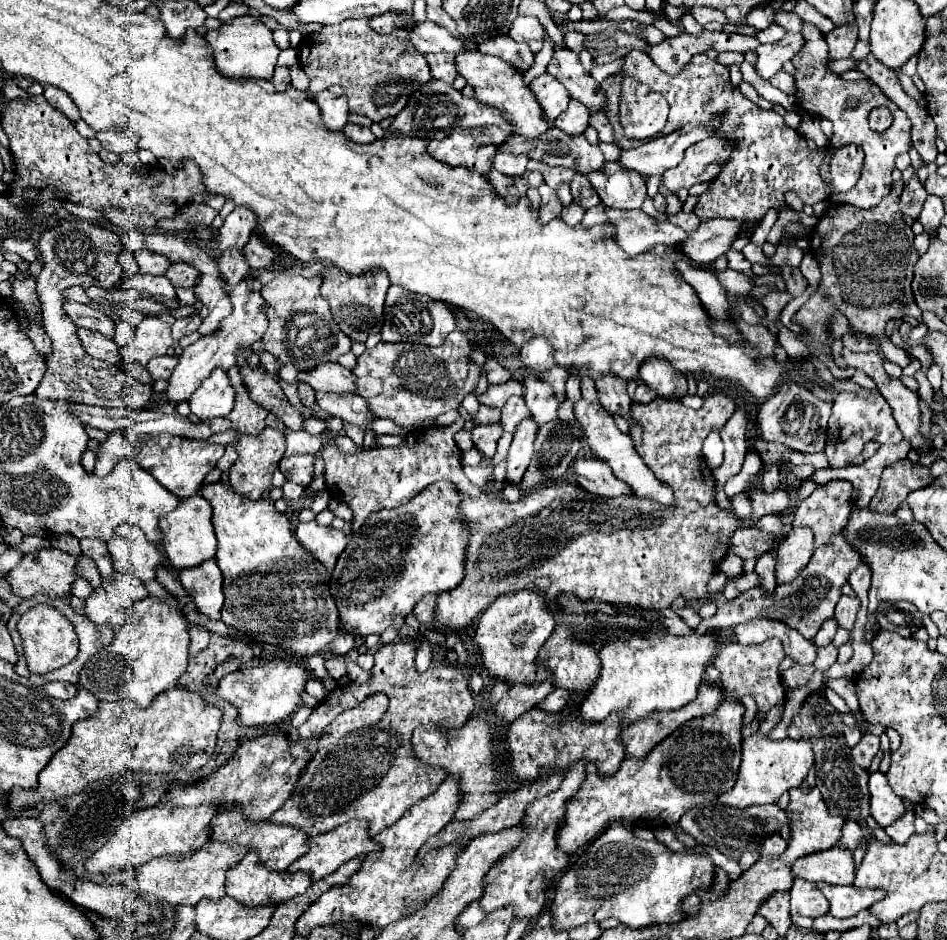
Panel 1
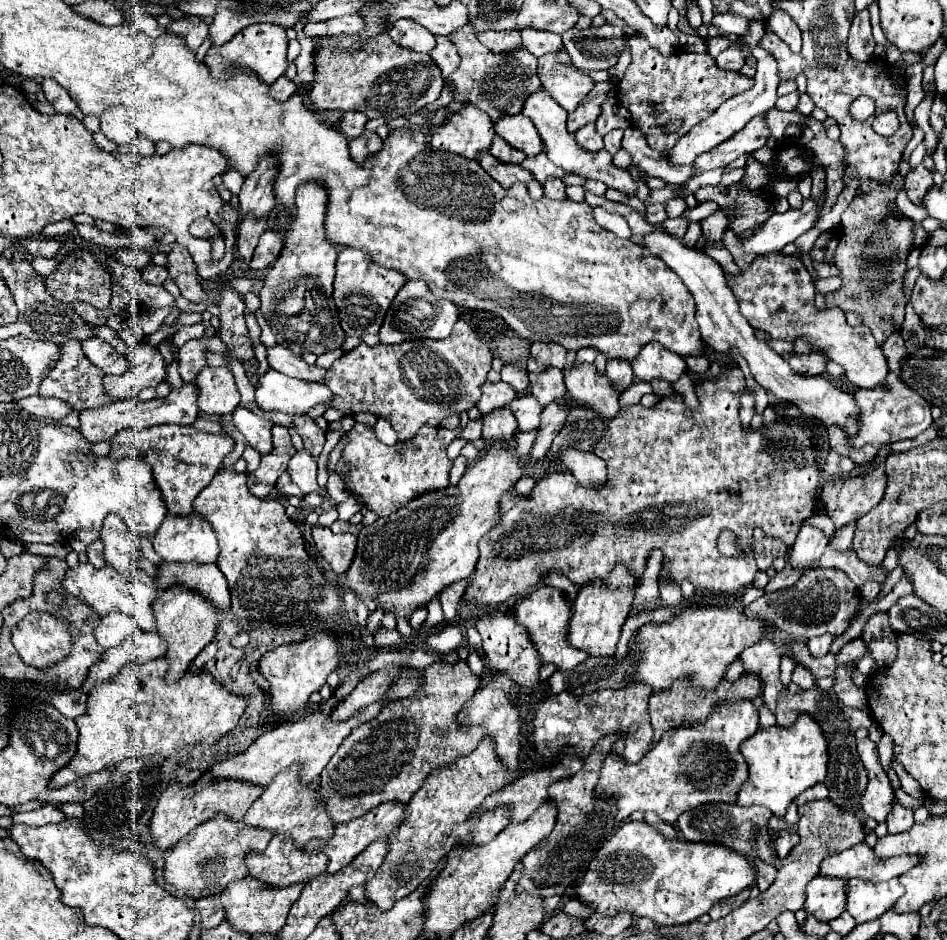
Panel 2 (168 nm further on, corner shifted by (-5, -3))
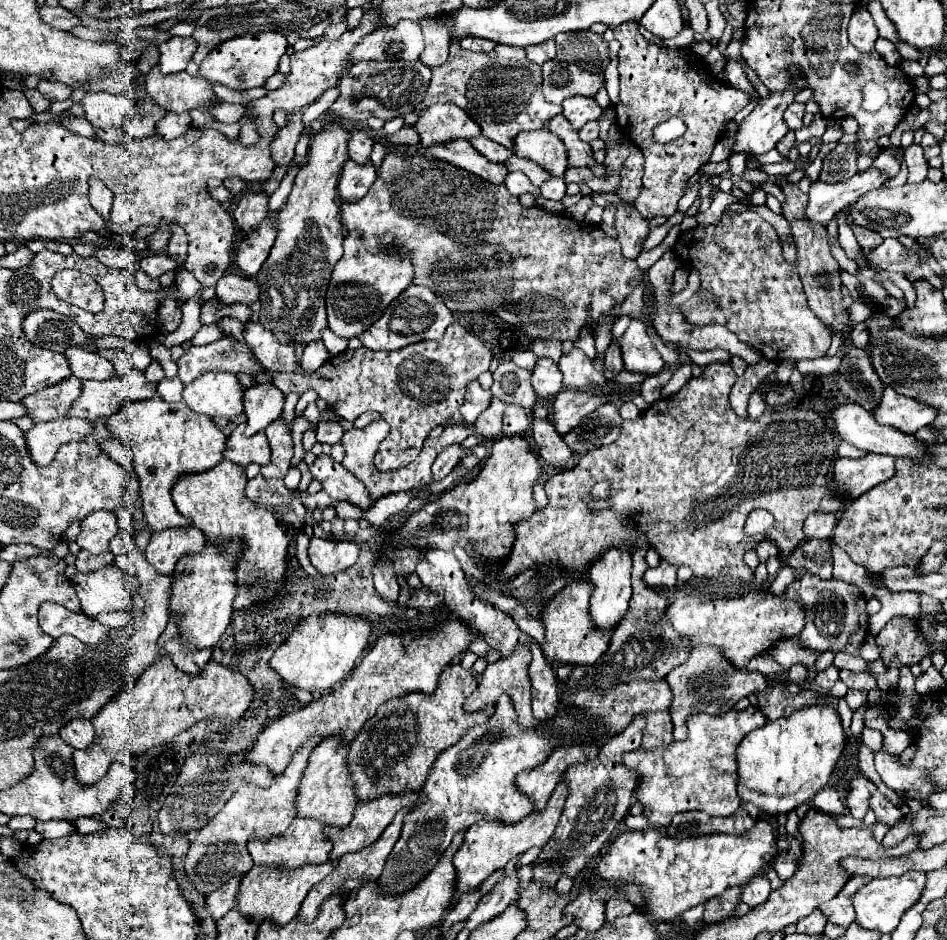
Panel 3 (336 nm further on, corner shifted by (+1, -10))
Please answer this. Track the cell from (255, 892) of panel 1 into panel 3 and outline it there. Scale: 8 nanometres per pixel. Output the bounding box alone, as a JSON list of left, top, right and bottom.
[248,817,332,869]

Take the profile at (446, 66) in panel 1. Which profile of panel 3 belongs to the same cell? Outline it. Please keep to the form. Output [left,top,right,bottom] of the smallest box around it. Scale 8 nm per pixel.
[420,11,452,67]

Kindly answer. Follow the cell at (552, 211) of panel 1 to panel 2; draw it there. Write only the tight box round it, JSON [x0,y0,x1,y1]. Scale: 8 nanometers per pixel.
[544,178,566,200]

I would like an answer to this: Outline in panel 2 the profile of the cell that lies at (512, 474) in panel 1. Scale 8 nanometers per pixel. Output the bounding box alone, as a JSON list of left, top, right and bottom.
[530,404,570,464]

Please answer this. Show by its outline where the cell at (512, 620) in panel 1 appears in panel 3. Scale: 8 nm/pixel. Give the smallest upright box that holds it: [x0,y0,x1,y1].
[542,581,612,665]

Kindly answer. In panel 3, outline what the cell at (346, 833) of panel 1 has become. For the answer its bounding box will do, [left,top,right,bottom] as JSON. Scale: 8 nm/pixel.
[326,791,418,861]

